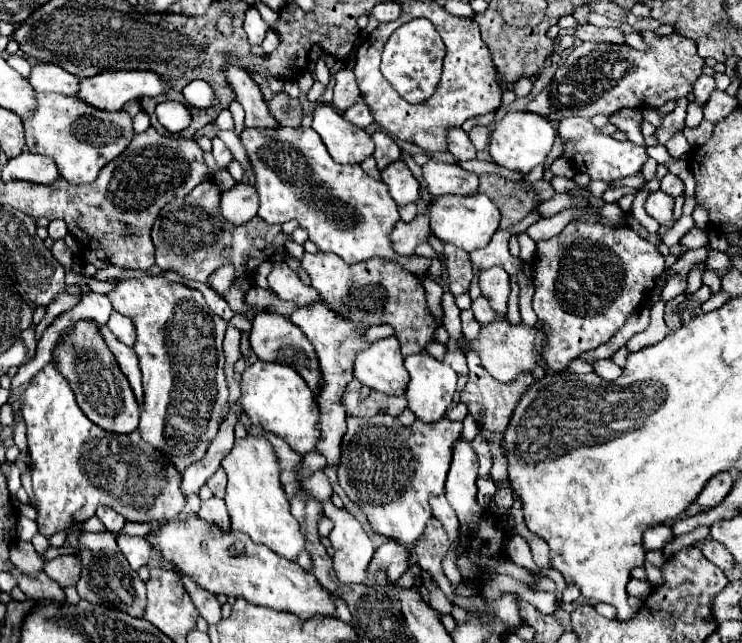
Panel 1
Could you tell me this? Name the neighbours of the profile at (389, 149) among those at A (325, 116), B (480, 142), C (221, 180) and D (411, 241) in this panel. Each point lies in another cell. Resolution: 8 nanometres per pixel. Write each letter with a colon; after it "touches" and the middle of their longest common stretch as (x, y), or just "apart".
A: touches (374, 145)
B: apart
C: apart
D: apart

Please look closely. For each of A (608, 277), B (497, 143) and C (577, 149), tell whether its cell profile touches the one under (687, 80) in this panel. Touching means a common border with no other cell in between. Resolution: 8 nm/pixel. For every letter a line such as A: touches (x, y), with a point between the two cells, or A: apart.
A: apart
B: touches (539, 115)
C: touches (575, 115)

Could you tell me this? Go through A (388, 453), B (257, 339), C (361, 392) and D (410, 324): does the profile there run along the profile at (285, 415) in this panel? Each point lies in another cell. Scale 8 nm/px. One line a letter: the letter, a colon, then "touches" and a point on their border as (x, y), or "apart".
A: apart
B: touches (291, 368)
C: apart
D: apart

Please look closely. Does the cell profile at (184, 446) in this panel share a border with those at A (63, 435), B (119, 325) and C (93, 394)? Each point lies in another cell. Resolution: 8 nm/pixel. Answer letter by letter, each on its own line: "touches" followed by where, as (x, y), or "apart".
A: touches (159, 450)
B: touches (132, 324)
C: touches (139, 416)

